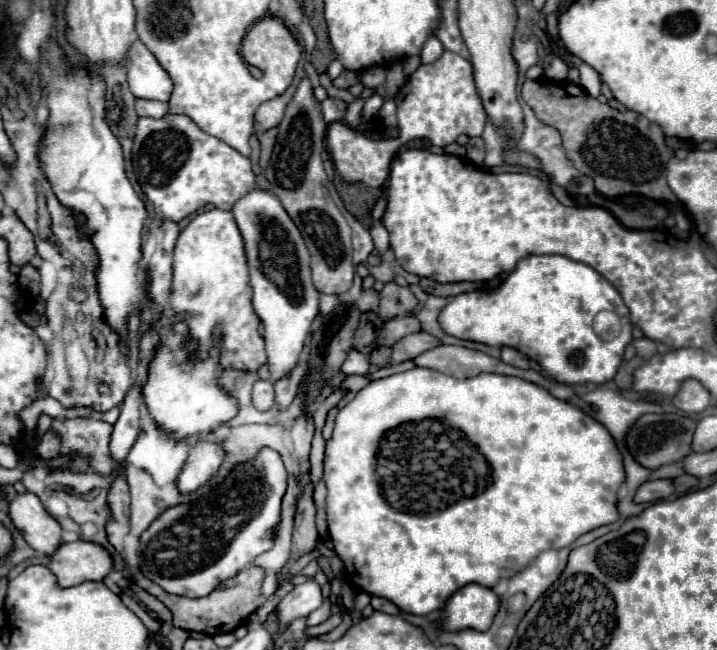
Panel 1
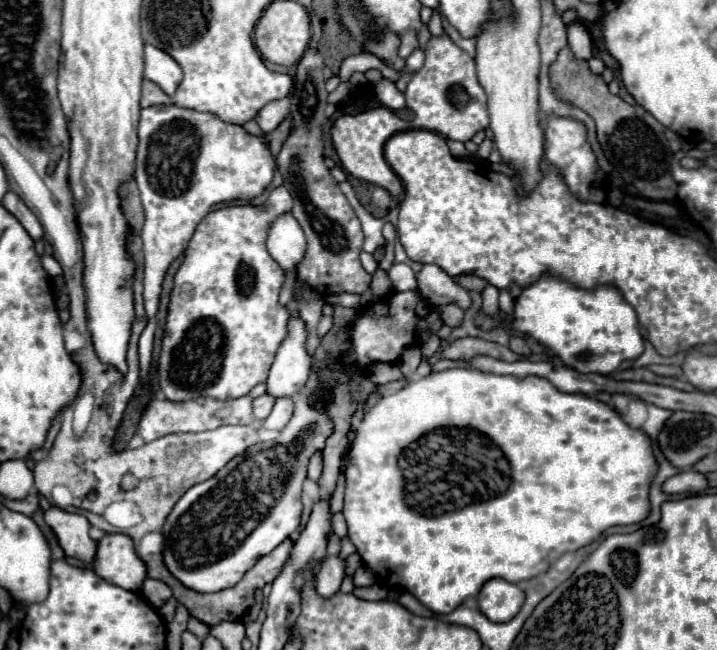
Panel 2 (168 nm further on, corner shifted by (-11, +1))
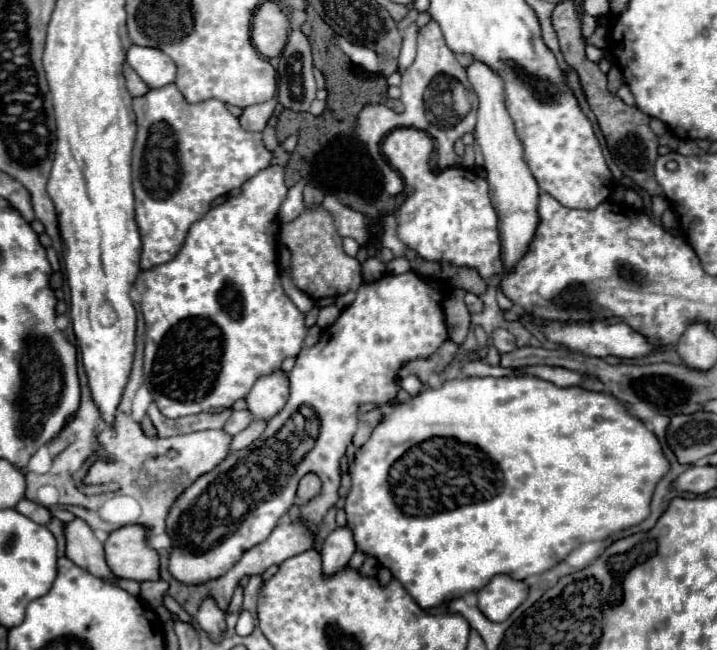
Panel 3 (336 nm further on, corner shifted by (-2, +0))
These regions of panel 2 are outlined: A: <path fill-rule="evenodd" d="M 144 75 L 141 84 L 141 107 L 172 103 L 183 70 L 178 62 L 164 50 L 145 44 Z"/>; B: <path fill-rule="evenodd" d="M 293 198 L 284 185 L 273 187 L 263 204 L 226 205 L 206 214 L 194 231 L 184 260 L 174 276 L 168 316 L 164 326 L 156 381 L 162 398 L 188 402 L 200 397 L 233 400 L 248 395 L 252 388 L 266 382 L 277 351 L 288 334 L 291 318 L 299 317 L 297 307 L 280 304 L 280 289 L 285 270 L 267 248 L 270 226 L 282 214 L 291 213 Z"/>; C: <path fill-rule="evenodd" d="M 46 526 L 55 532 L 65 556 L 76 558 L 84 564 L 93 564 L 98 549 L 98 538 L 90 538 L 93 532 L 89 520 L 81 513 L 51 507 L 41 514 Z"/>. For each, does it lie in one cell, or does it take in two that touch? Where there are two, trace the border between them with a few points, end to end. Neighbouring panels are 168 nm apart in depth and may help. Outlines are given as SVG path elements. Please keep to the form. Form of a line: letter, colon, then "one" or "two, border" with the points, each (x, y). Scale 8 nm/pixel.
A: two, border (143, 79), (150, 79), (170, 96)
B: one
C: one

